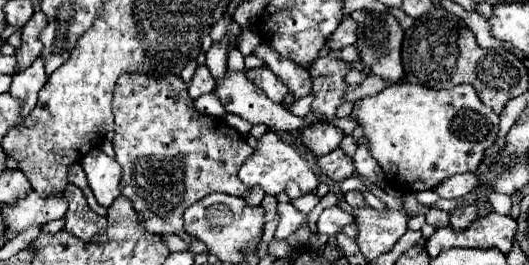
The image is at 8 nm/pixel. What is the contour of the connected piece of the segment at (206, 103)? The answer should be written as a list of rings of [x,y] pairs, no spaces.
[[[201,96],[201,98],[197,98],[195,108],[201,114],[209,114],[209,116],[217,116],[217,118],[223,118],[227,114],[217,96]]]

